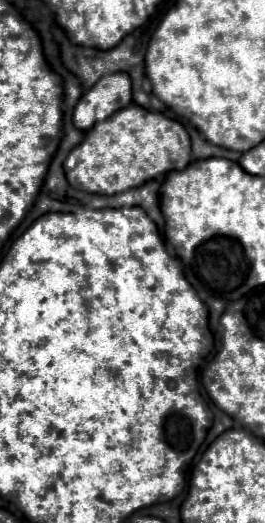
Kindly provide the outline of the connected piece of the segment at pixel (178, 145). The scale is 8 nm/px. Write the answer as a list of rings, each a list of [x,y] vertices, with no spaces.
[[[128,105],[86,131],[82,143],[76,145],[64,161],[64,173],[76,189],[116,195],[140,187],[168,171],[184,169],[190,163],[190,153],[190,137],[182,123],[168,119],[162,113],[146,111],[140,105]]]

